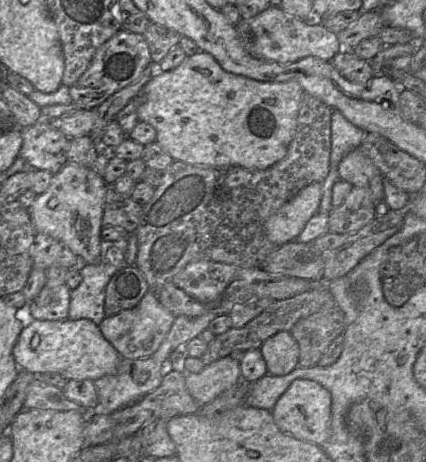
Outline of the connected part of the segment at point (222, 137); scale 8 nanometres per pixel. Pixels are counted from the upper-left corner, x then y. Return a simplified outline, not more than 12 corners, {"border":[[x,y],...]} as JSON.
{"border":[[186,56],[142,88],[175,161],[264,170],[285,157],[296,81]]}

